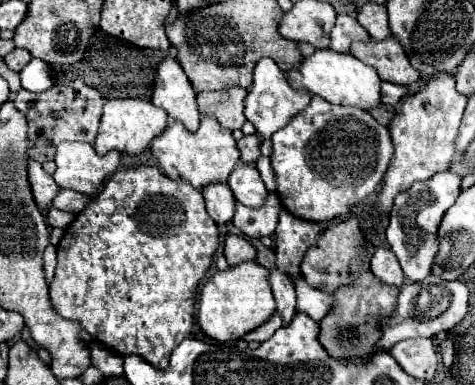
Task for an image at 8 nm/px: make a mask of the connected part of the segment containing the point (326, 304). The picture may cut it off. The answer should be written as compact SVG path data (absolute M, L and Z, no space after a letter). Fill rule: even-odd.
M293 275L291 279L297 289L297 313L305 313L313 321L321 321L333 305L331 295L319 289L313 289L311 285L307 285L307 281L301 275Z

